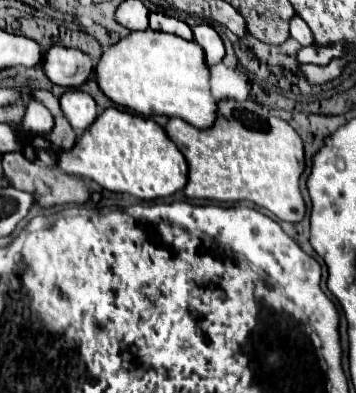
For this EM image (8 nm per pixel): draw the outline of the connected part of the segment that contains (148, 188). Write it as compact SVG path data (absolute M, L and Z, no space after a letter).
M104 109L96 121L76 139L68 151L58 151L56 167L64 173L88 177L100 187L116 193L130 193L138 199L168 197L188 181L188 165L164 129L152 119L144 119L120 109Z

